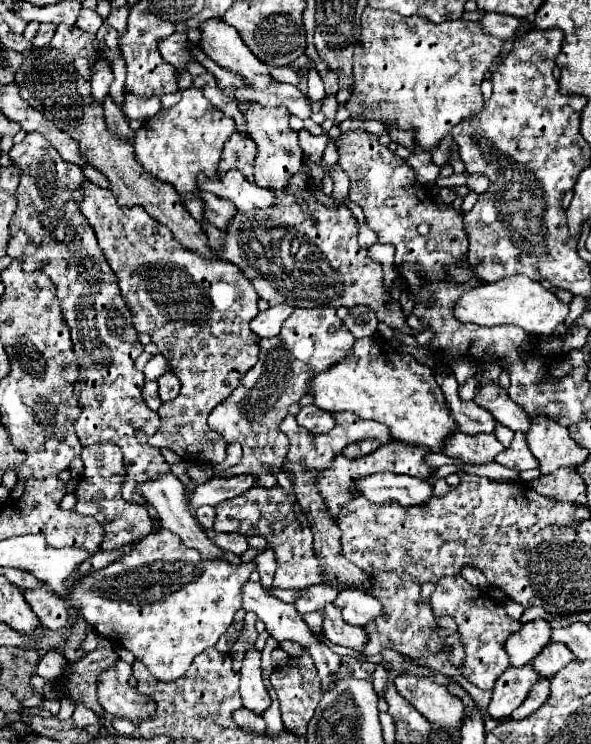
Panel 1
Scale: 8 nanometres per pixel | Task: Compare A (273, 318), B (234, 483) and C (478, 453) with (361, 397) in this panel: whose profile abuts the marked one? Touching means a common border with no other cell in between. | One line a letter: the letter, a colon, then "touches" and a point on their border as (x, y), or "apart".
A: apart
B: apart
C: touches (446, 440)

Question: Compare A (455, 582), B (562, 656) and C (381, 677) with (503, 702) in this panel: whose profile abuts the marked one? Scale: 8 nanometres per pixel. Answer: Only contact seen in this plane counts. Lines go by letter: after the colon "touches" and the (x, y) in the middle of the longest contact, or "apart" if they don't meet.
A: touches (498, 677)
B: touches (535, 670)
C: apart

